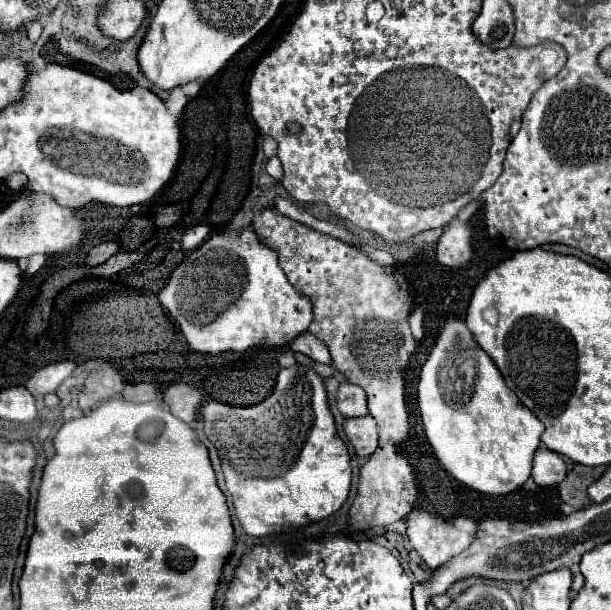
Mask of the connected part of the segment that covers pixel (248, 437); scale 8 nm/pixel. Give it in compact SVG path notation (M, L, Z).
M306 365L282 367L276 387L270 397L252 407L232 407L218 401L202 405L204 431L220 453L226 487L234 501L236 517L242 529L252 537L272 537L306 527L336 513L348 499L352 467L348 447L336 437L334 415L328 405L328 395L322 377Z

